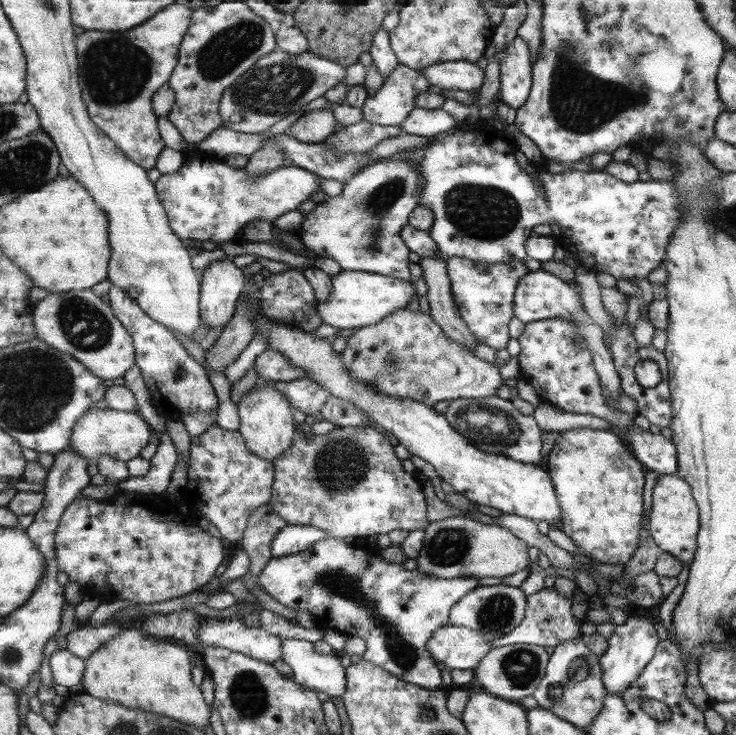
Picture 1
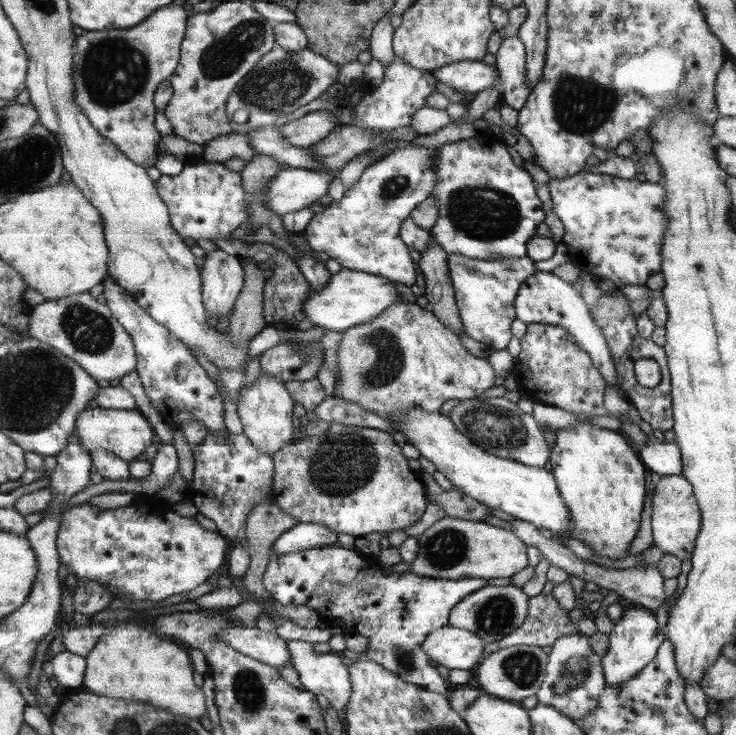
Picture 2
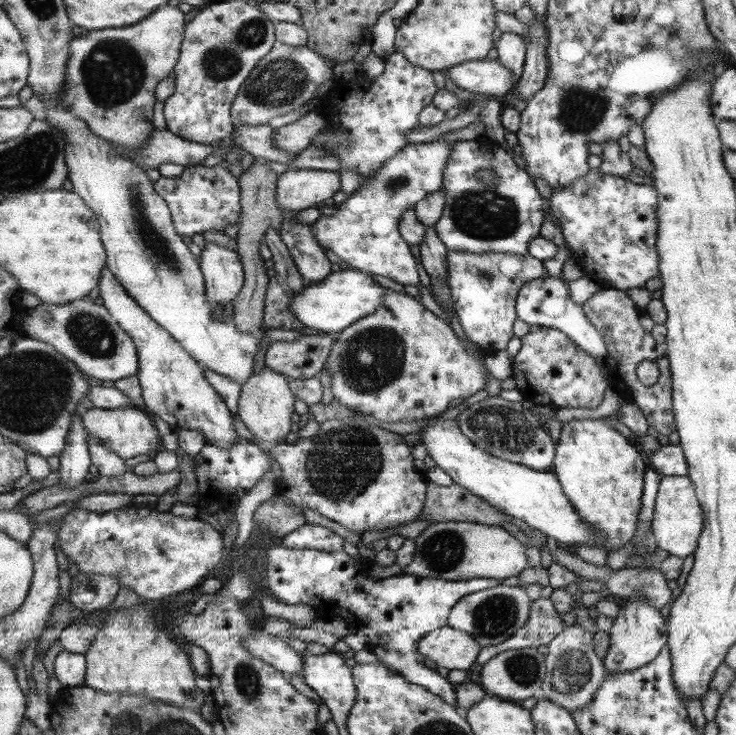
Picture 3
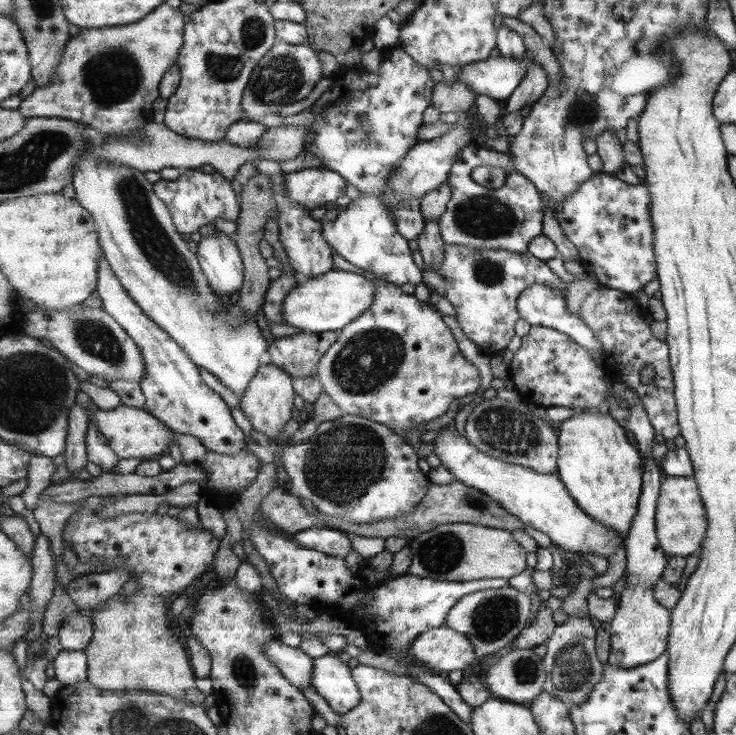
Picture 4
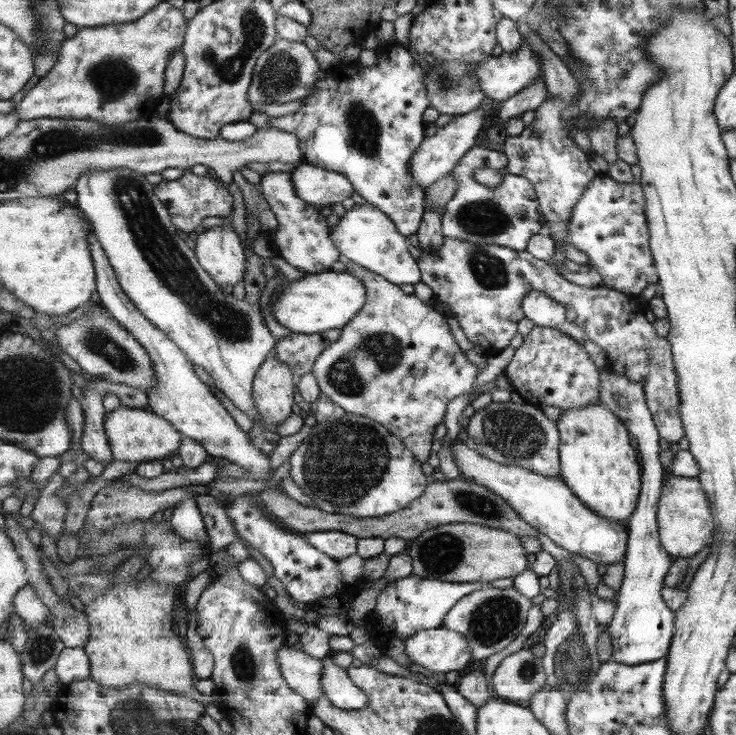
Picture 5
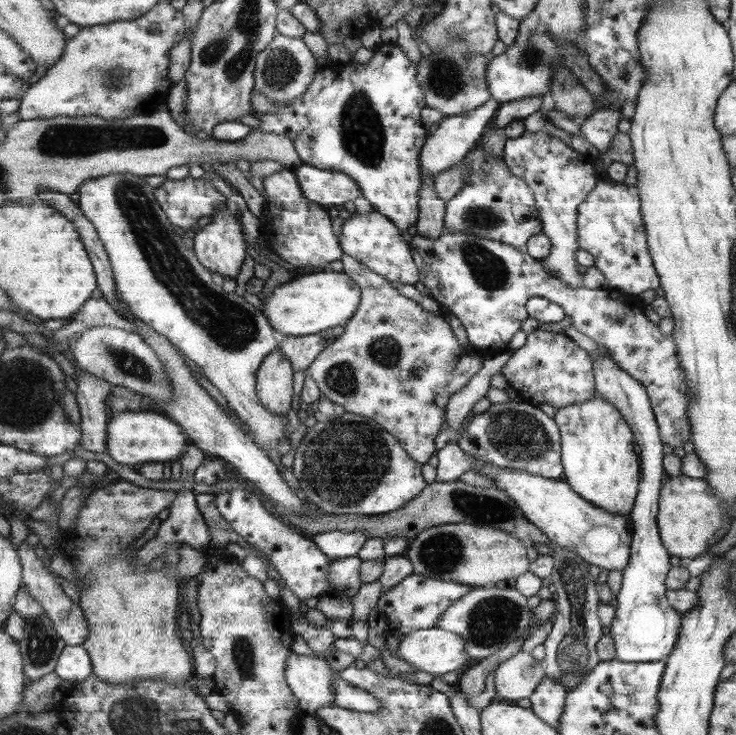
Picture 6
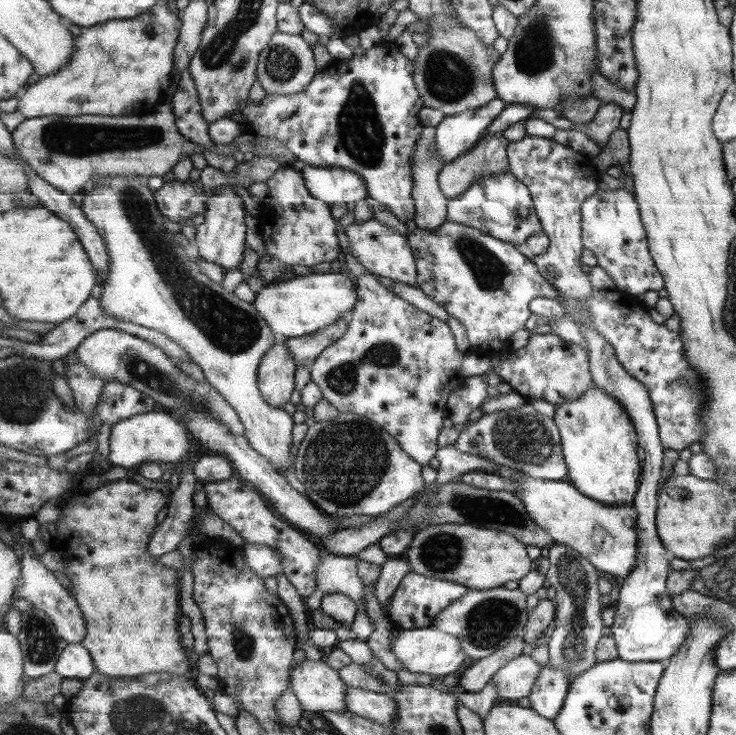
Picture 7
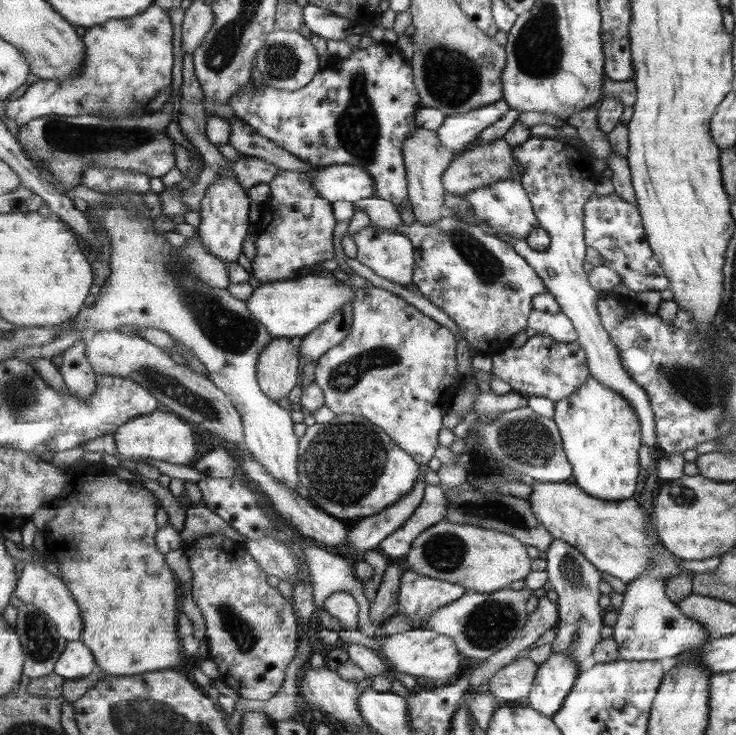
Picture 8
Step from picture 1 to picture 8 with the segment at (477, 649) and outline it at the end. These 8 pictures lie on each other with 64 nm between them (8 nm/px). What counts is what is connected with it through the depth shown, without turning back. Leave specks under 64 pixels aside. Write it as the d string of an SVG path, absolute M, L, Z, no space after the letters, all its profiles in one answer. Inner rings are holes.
M422 626L416 629L408 629L395 635L383 637L366 636L356 629L341 629L339 638L344 643L353 642L370 647L372 650L379 645L382 646L382 654L388 657L394 664L393 670L410 674L417 678L437 678L439 682L444 683L446 680L455 681L460 670L460 652L458 645L452 637L444 633L436 632L434 629Z

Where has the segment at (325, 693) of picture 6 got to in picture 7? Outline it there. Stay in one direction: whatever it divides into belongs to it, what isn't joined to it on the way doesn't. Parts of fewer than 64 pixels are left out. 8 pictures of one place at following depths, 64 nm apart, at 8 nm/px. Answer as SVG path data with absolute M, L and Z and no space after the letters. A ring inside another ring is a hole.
M305 659L297 663L291 671L291 691L296 695L304 715L322 712L348 712L345 702L345 690L349 687L339 677L339 671L332 669L322 660Z

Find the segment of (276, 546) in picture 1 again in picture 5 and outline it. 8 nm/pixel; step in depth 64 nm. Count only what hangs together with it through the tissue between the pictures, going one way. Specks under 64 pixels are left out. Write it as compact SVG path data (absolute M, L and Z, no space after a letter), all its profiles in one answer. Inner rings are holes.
M339 530L314 531L302 534L314 548L327 553L334 560L348 558L357 552L357 538Z

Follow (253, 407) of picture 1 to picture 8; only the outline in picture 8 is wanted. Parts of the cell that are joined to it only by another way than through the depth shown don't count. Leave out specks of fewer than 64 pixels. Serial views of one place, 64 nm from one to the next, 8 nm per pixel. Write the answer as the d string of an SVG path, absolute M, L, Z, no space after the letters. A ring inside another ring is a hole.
M273 338L259 357L258 381L260 388L276 403L288 397L298 384L299 356L296 341L290 338Z

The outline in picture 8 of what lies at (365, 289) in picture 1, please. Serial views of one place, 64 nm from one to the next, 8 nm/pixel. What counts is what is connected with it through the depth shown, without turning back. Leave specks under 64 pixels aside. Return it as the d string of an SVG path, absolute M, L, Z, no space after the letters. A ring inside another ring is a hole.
M317 275L299 276L297 279L261 283L254 289L252 296L246 301L248 310L268 329L273 338L290 338L294 341L310 335L321 324L329 322L336 311L340 311L348 301L352 300L351 289L346 282L336 278L325 278Z

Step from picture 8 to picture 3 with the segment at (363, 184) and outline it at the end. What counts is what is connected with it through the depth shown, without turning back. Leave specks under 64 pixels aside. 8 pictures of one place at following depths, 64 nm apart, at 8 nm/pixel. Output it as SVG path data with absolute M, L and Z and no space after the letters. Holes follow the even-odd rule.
M290 167L279 175L277 203L284 213L319 207L340 188L338 172Z

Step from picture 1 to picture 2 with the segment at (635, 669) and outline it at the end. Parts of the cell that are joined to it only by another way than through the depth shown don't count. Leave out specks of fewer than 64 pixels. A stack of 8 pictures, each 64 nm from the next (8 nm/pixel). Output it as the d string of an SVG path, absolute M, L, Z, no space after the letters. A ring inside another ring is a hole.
M635 605L634 610L628 609L620 622L615 623L615 627L609 636L609 647L602 657L603 673L610 686L619 686L623 682L632 680L643 670L647 664L654 660L658 654L660 643L666 640L667 635L658 630L656 616L648 610L642 610L642 605Z

